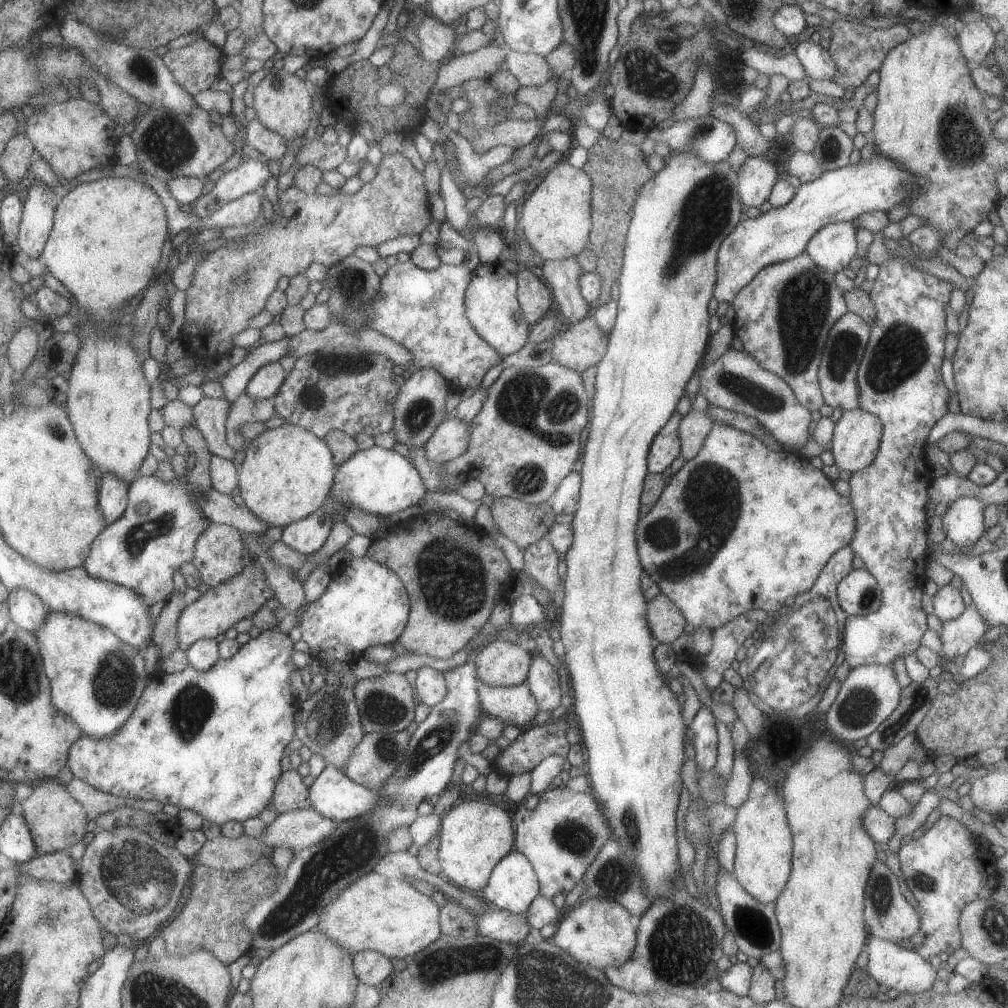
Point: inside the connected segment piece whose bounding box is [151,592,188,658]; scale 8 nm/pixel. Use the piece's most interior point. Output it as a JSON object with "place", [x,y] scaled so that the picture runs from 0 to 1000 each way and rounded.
{"place":[163,629]}

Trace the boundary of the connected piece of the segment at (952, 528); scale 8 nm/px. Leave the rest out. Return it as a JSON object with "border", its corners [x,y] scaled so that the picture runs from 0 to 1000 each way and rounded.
{"border":[[[952,493],[942,499],[937,509],[936,521],[939,533],[954,548],[968,540],[976,530],[976,507],[978,501],[966,493]]]}

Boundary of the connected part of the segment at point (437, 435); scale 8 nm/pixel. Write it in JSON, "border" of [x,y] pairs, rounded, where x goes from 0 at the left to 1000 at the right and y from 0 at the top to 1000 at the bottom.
{"border":[[[444,414],[420,442],[423,454],[430,461],[439,461],[459,451],[465,439],[465,420]]]}

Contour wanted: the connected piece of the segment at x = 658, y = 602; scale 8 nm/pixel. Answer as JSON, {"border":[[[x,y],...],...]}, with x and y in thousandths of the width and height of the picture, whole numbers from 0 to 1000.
{"border":[[[657,587],[642,597],[641,613],[651,637],[665,640],[682,618],[677,606]]]}

